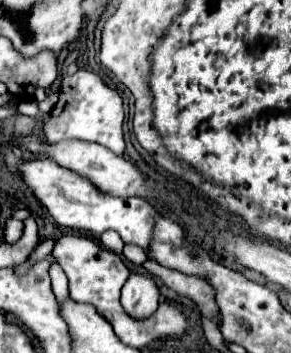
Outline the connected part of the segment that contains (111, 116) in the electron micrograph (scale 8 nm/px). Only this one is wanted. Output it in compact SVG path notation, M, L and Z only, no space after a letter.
M80 68L79 72L67 76L61 82L59 102L49 112L49 120L45 124L45 138L49 142L61 142L61 140L87 140L97 142L109 148L115 154L123 154L125 142L123 142L123 100L117 90L109 88L99 74Z

